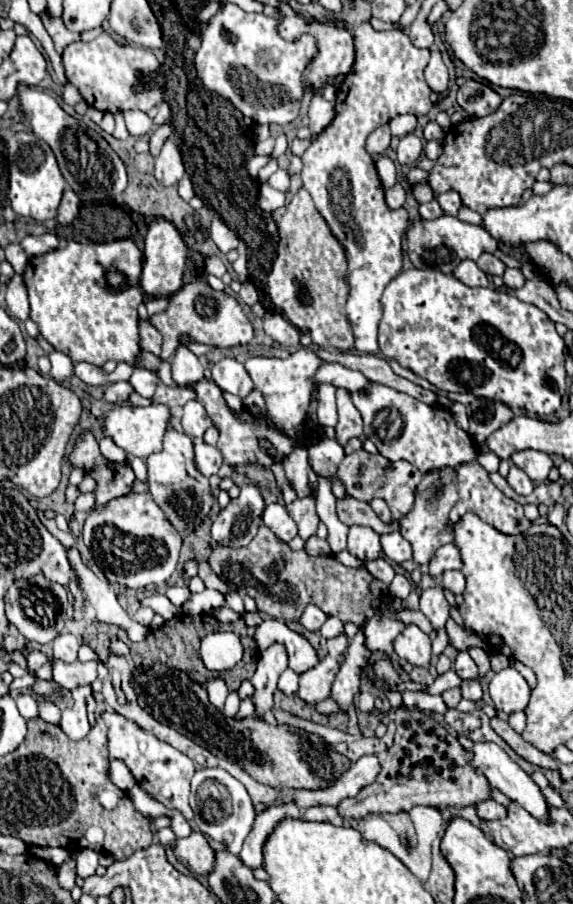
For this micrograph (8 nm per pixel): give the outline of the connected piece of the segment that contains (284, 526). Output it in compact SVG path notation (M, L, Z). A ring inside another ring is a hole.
M274 502L274 504L266 506L266 510L264 510L264 526L268 526L284 542L290 542L296 536L296 524L288 516L284 504L280 504L280 502Z

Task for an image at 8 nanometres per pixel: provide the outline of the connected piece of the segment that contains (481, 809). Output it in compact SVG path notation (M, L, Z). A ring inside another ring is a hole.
M488 800L488 802L482 802L478 804L478 816L482 820L494 820L494 818L504 818L508 814L508 808L494 802L494 800Z

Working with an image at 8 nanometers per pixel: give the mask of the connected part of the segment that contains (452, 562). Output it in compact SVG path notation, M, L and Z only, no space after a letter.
M446 544L434 554L432 562L428 564L428 572L430 572L430 576L440 578L442 572L452 570L452 568L458 568L458 570L462 568L462 556L454 544Z

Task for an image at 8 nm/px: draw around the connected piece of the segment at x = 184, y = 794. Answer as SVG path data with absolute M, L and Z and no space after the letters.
M104 712L102 718L108 724L110 760L114 760L114 758L124 760L142 790L146 790L152 798L156 798L158 802L162 802L170 810L178 810L186 820L192 820L194 814L192 814L192 808L188 804L190 780L194 774L192 760L186 754L172 748L170 744L158 740L152 732L142 730L136 722L128 720L116 712Z

